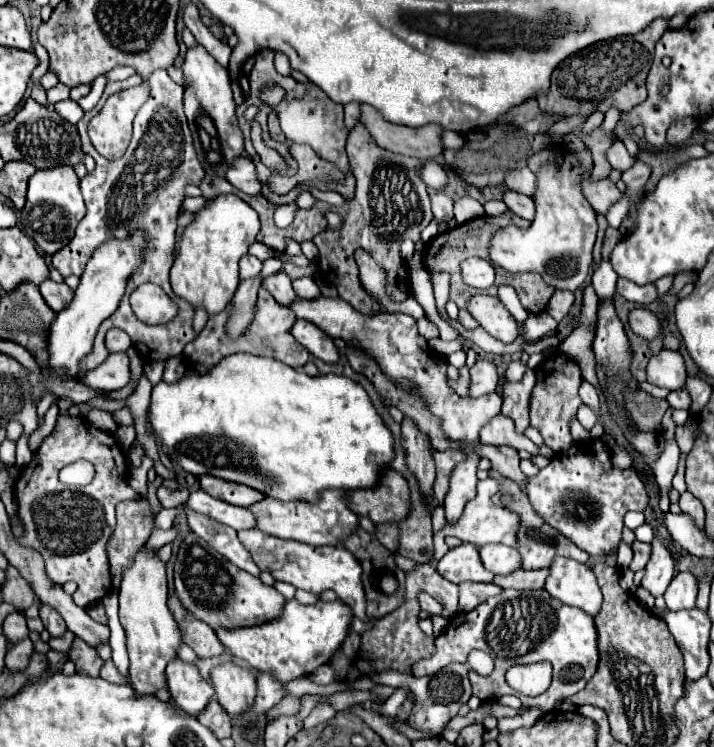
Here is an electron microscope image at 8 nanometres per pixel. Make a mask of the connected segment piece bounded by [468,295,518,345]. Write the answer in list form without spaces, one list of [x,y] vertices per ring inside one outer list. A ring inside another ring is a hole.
[[[476,295],[468,303],[468,311],[498,341],[508,345],[518,337],[516,319],[498,299],[488,297],[488,295]]]

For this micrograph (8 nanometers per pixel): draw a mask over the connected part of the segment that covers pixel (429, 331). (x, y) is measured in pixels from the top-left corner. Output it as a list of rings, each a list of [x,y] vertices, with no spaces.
[[[422,317],[422,319],[418,319],[416,323],[418,323],[418,331],[420,331],[422,337],[426,337],[426,339],[434,339],[434,337],[438,337],[438,327],[436,327],[430,319]]]

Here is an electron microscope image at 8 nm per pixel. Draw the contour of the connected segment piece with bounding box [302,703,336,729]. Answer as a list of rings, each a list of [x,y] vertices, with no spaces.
[[[322,703],[322,705],[318,705],[318,707],[310,713],[310,716],[302,721],[302,727],[304,727],[304,729],[312,729],[312,727],[316,727],[318,723],[326,723],[328,719],[334,717],[334,713],[336,713],[336,711],[334,711],[330,705]]]

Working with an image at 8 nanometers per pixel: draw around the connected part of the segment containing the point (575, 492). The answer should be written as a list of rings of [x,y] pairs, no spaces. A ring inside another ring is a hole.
[[[588,439],[574,443],[568,451],[556,453],[548,467],[544,467],[536,477],[528,479],[528,499],[532,507],[546,519],[548,525],[558,529],[570,541],[574,541],[580,549],[584,549],[592,557],[606,555],[608,551],[616,549],[622,539],[624,529],[624,515],[628,511],[644,511],[648,505],[646,485],[638,477],[634,469],[616,469],[612,465],[612,453],[602,439]]]

